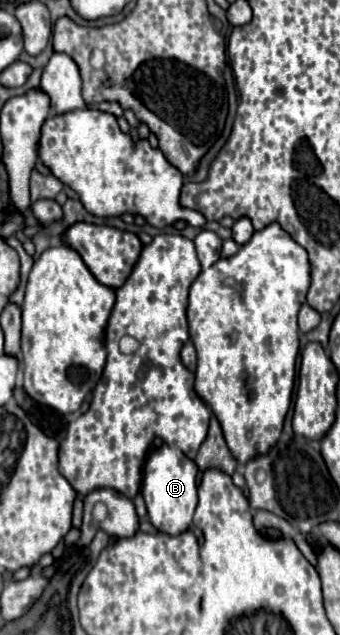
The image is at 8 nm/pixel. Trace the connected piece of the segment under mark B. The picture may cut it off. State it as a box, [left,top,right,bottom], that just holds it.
[141,446,197,536]

